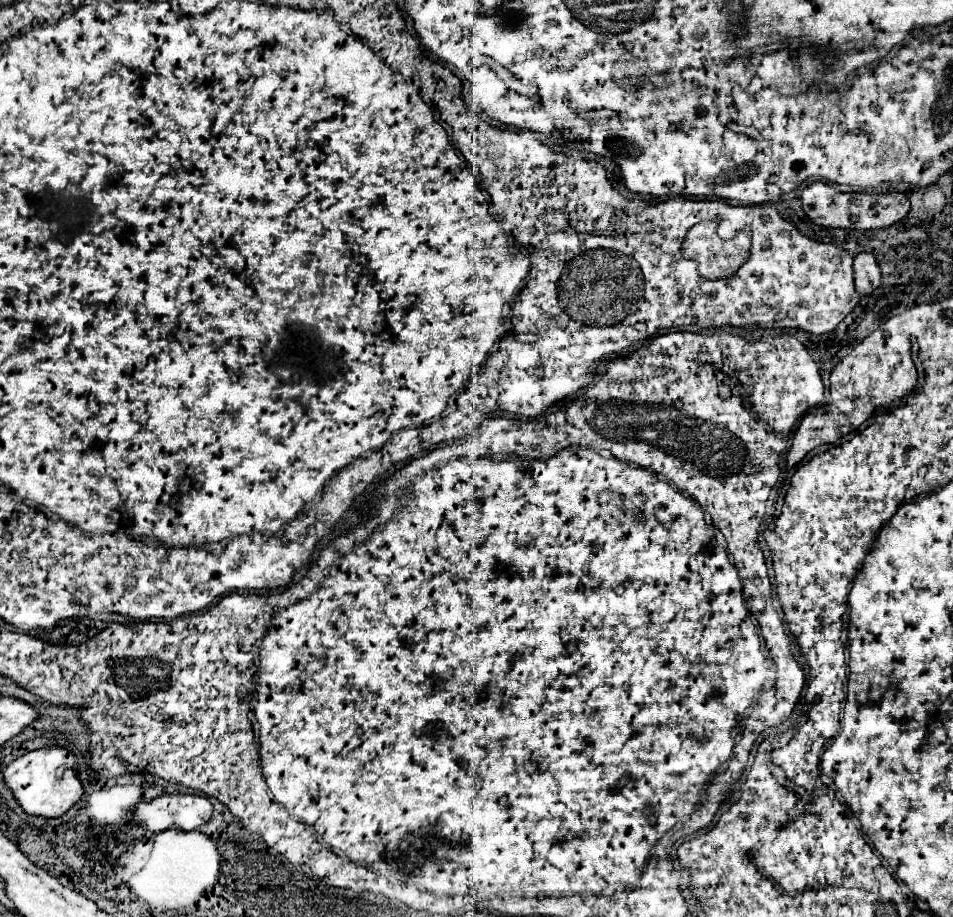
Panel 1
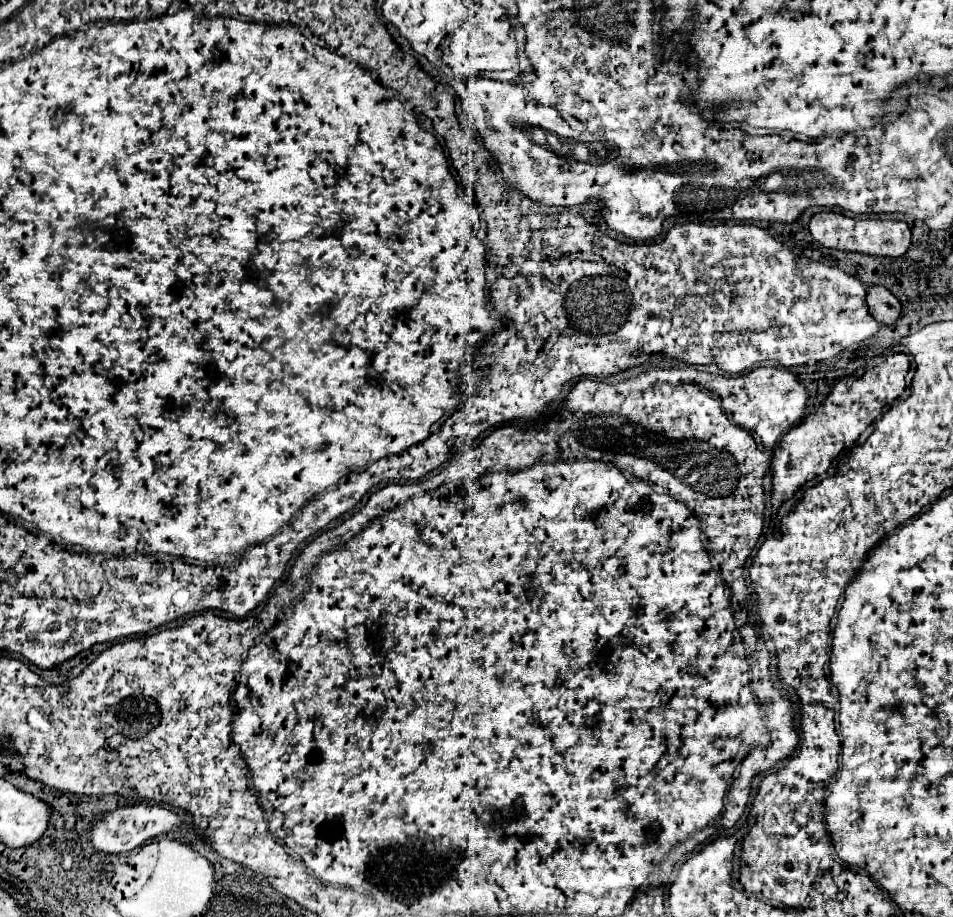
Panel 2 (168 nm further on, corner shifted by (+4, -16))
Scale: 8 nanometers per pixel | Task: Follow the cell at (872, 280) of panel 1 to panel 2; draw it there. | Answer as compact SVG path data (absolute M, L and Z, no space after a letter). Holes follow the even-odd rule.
M869 286L867 288L869 298L869 310L873 312L873 318L881 324L893 326L901 316L901 302L883 286Z

